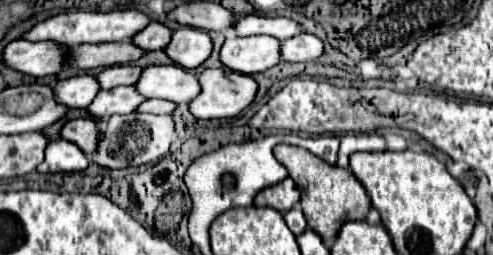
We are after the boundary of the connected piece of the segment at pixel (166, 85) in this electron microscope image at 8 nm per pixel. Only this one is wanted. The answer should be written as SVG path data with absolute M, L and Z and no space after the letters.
M178 65L144 67L134 87L146 99L166 99L172 103L188 103L200 93L196 75L186 73Z

